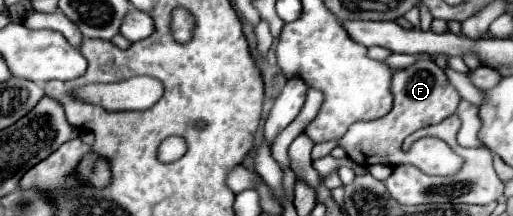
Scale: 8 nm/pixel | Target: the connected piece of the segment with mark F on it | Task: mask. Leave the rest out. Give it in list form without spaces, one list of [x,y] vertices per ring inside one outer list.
[[[420,59],[412,63],[406,69],[398,69],[392,73],[392,97],[394,105],[392,111],[380,119],[374,121],[360,121],[354,123],[344,137],[338,139],[338,147],[346,151],[346,155],[358,163],[358,165],[402,165],[406,163],[404,153],[402,153],[402,141],[428,125],[440,123],[448,115],[452,115],[458,107],[460,95],[454,89],[454,85],[448,81],[446,73],[432,61],[432,59]]]

